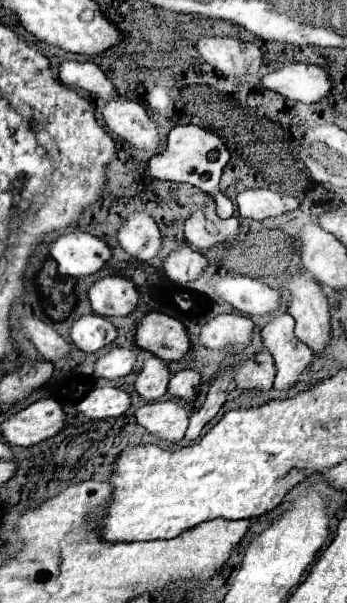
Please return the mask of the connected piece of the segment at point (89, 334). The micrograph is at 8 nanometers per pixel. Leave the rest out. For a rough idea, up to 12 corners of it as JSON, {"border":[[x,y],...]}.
{"border":[[90,313],[72,323],[70,339],[94,353],[116,339],[116,327]]}

